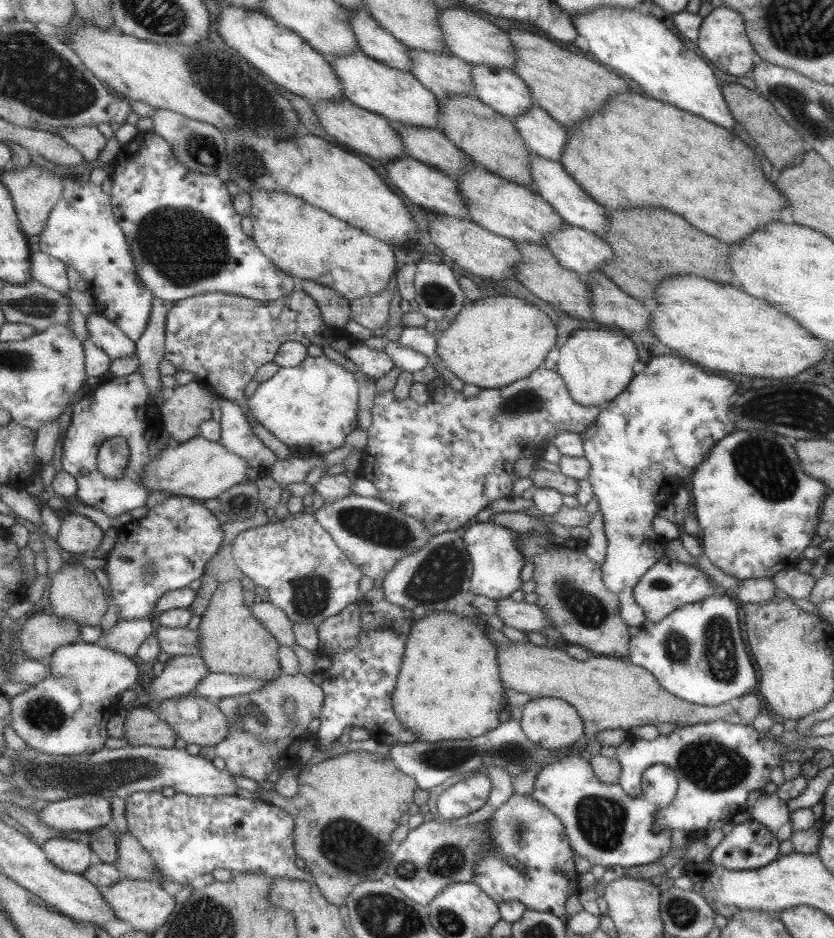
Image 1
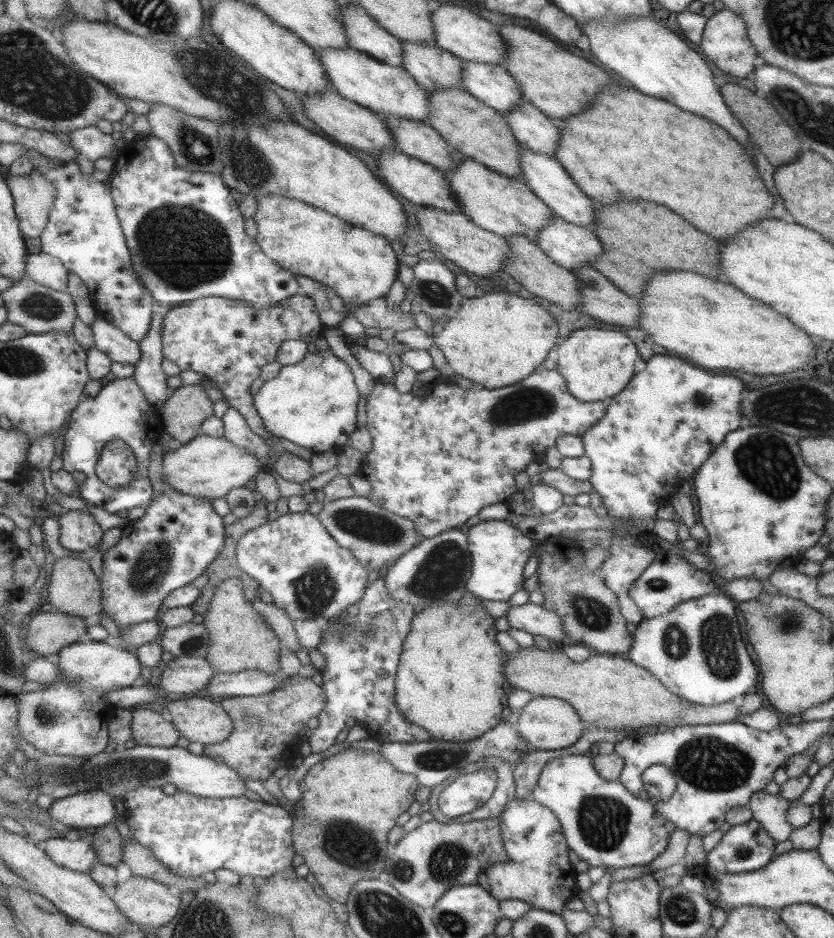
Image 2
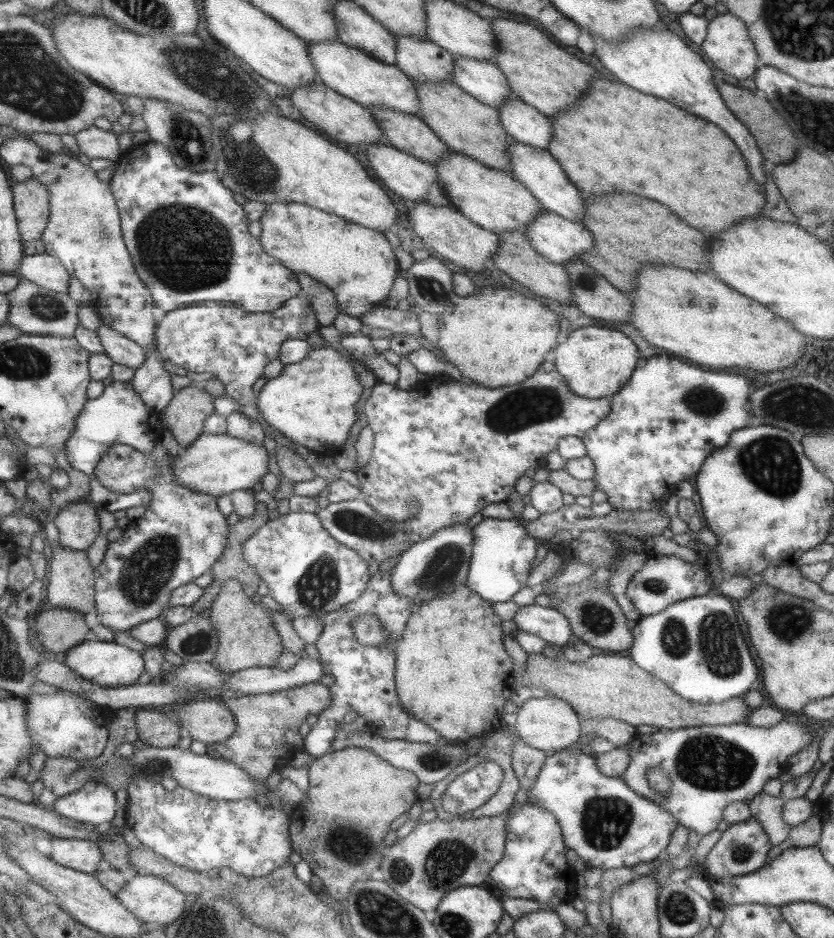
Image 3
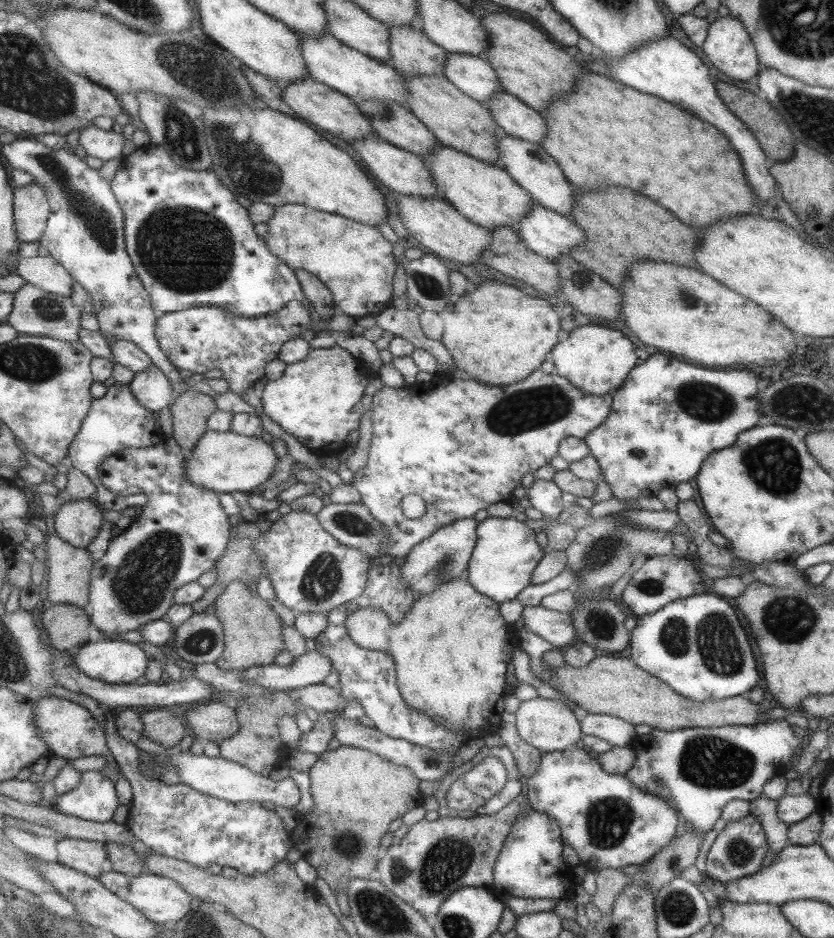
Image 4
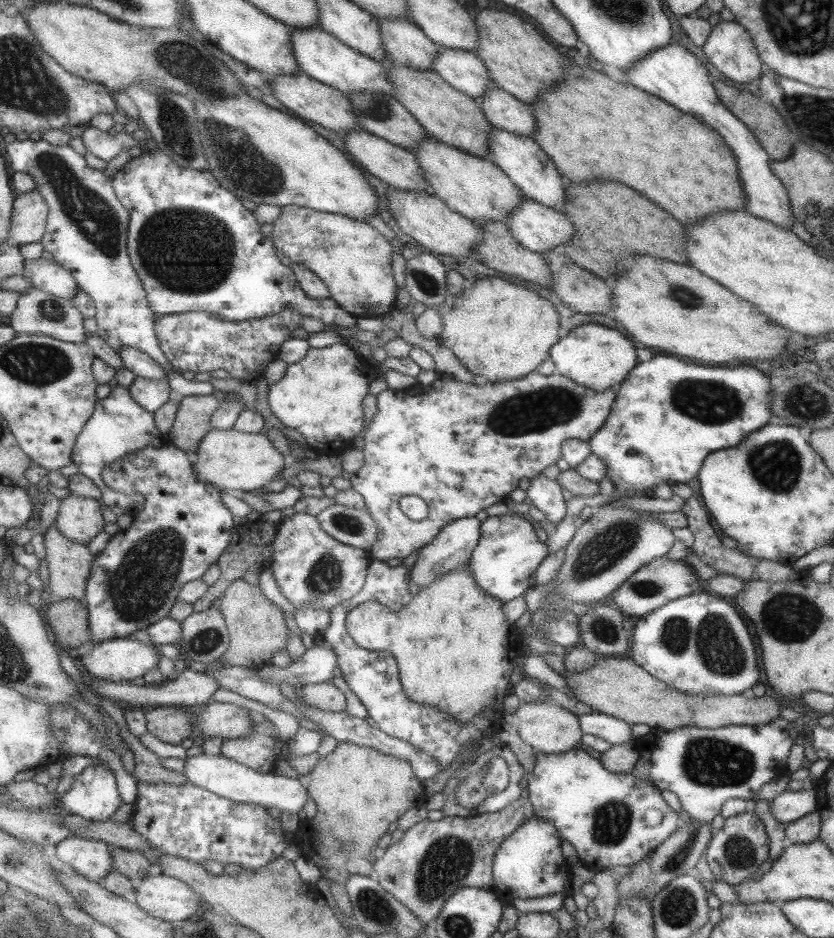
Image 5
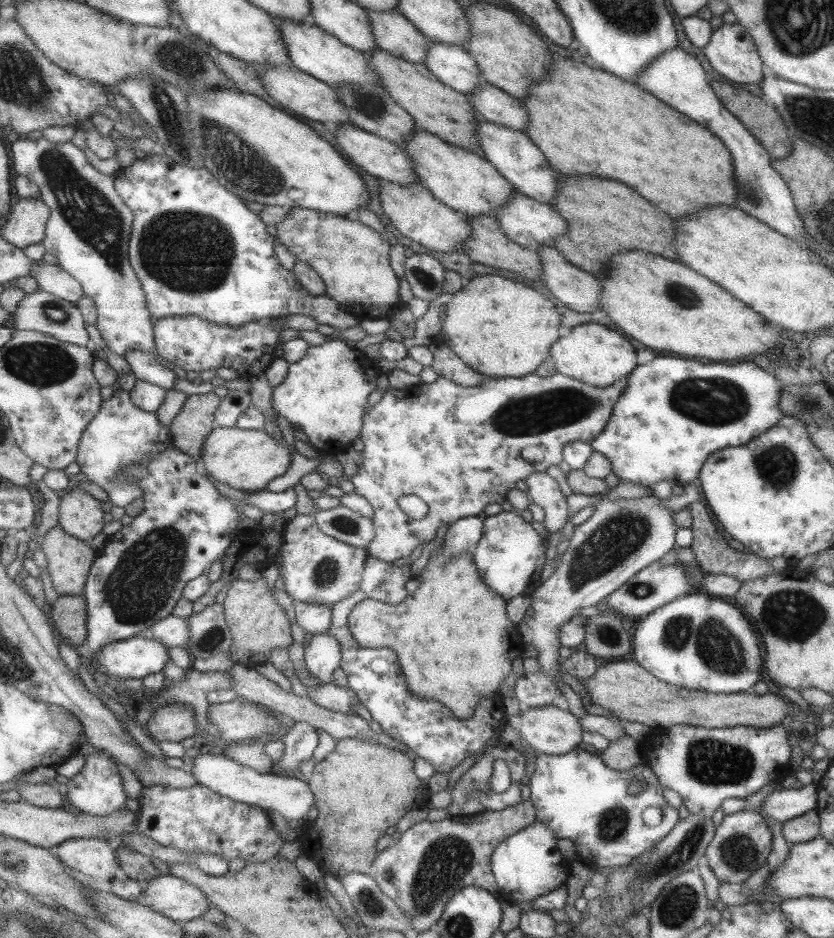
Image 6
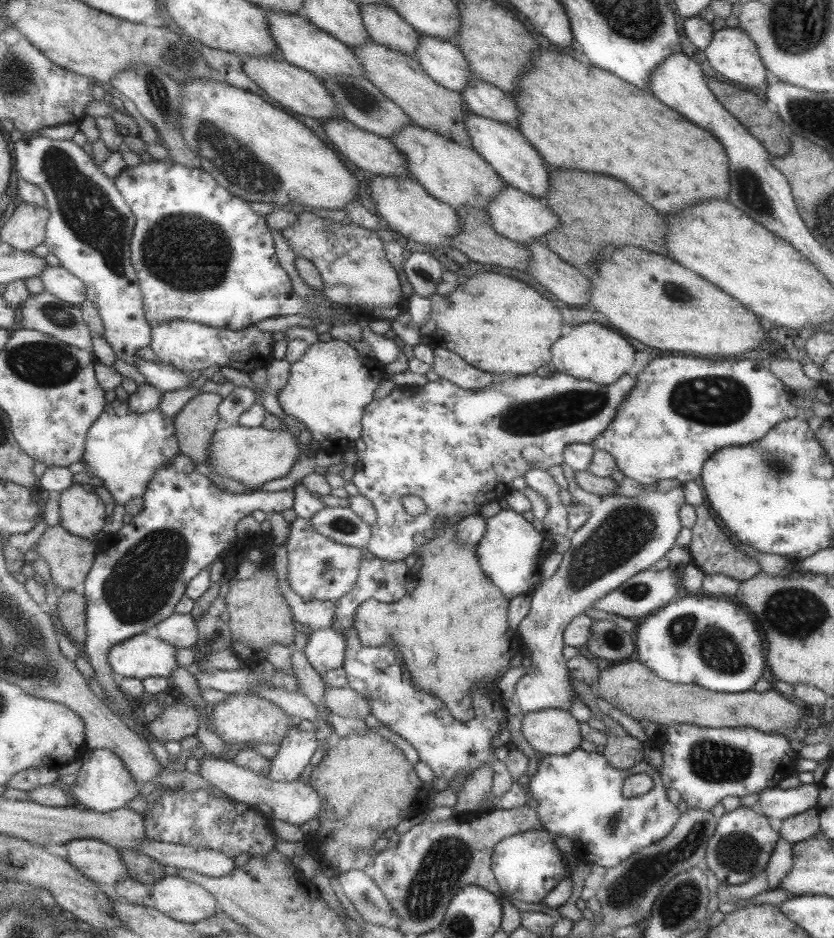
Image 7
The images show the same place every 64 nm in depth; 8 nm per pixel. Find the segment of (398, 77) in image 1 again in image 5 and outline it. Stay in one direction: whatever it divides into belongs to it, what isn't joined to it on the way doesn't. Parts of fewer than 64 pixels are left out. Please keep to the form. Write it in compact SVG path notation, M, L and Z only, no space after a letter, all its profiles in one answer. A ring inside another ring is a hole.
M319 27L292 28L291 50L298 72L309 78L339 90L343 95L349 93L375 93L395 96L396 92L389 82L387 70L379 62L344 46L338 38Z

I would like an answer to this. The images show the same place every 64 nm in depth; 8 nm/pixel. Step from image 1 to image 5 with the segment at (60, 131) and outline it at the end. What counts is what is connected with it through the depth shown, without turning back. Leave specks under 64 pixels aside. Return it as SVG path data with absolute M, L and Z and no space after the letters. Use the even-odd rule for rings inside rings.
M90 125L83 130L80 137L87 152L91 152L93 156L104 161L111 160L120 150L125 150L132 146L131 144L135 144L131 135L127 135L123 131L108 133Z

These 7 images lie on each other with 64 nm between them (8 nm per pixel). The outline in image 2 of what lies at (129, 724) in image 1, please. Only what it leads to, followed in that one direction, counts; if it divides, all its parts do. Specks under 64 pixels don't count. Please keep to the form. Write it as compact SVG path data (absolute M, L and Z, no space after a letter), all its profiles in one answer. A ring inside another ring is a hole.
M132 708L130 722L131 738L138 745L145 746L175 746L180 732L162 710Z

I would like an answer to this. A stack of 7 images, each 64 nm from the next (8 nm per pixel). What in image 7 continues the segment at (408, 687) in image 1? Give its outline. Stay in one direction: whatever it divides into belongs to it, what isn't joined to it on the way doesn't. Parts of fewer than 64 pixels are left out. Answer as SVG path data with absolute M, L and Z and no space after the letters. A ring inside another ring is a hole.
M444 527L437 530L434 537L420 541L422 564L412 576L417 583L413 591L406 593L397 603L383 603L375 597L361 602L352 614L351 626L363 646L394 644L403 657L407 673L411 675L412 685L437 698L439 705L457 722L469 725L474 718L472 690L476 686L491 690L497 678L510 668L509 659L525 653L523 642L516 629L509 626L506 613L509 600L479 569L474 548L455 541L454 527Z

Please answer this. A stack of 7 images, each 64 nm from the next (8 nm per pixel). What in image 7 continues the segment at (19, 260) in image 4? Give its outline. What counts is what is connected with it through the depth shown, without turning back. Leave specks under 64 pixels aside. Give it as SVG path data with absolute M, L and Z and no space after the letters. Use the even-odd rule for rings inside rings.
M47 265L40 270L38 277L43 283L44 290L54 294L63 302L79 306L80 302L86 298L83 282L60 265Z

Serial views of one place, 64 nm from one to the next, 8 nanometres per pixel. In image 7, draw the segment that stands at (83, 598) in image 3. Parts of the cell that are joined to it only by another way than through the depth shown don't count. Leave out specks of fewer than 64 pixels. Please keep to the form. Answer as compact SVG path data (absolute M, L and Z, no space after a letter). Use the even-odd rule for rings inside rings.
M59 524L53 527L46 527L45 531L37 542L32 546L32 550L37 552L45 560L45 564L50 571L53 585L60 590L77 590L82 586L86 575L89 573L95 559L97 551L96 541L75 537L61 527Z

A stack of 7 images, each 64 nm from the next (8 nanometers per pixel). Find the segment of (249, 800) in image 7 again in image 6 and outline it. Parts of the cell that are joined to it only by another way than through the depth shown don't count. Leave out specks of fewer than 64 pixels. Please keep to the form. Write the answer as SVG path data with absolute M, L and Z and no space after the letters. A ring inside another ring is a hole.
M203 749L194 755L191 767L187 770L199 785L235 802L257 806L263 810L275 810L279 816L287 820L303 821L307 812L315 806L313 793L305 781L287 775L277 776L273 772L257 772L227 758L220 750Z

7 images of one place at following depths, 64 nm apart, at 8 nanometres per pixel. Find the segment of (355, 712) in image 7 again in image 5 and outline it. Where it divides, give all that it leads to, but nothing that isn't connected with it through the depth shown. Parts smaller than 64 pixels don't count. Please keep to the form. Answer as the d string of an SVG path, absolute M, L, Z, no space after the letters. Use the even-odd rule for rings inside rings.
M331 682L301 685L301 701L325 712L339 712L345 708L345 696Z

